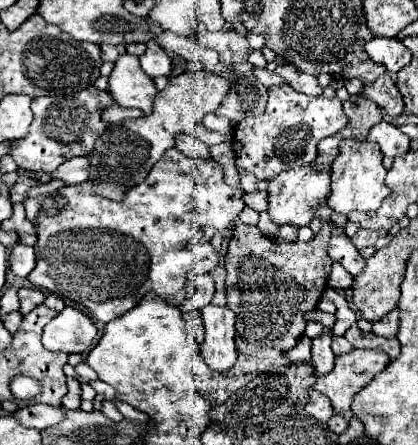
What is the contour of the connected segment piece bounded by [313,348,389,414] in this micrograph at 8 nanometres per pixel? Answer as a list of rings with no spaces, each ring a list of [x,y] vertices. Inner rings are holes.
[[[353,348],[347,354],[335,358],[335,368],[315,380],[313,388],[325,394],[337,414],[347,414],[351,410],[353,396],[365,388],[379,372],[389,364],[389,356],[379,350]]]

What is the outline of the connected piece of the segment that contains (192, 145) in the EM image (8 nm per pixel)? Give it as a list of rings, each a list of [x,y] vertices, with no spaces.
[[[189,134],[175,136],[175,148],[189,158],[211,158],[209,156],[209,146],[203,144],[199,138],[189,136]]]

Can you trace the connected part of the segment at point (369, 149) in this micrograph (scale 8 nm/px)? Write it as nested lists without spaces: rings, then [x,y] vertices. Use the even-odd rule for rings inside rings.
[[[343,140],[339,144],[339,156],[331,164],[331,196],[327,198],[327,206],[339,214],[349,214],[353,210],[369,212],[377,210],[381,202],[389,196],[389,188],[385,186],[387,170],[381,164],[383,154],[377,144],[369,144],[369,140]]]

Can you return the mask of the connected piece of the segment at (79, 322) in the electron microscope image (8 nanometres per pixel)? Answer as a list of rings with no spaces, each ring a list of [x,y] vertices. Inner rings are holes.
[[[63,308],[45,328],[43,346],[55,352],[89,352],[97,338],[97,328],[93,320],[77,308]]]

